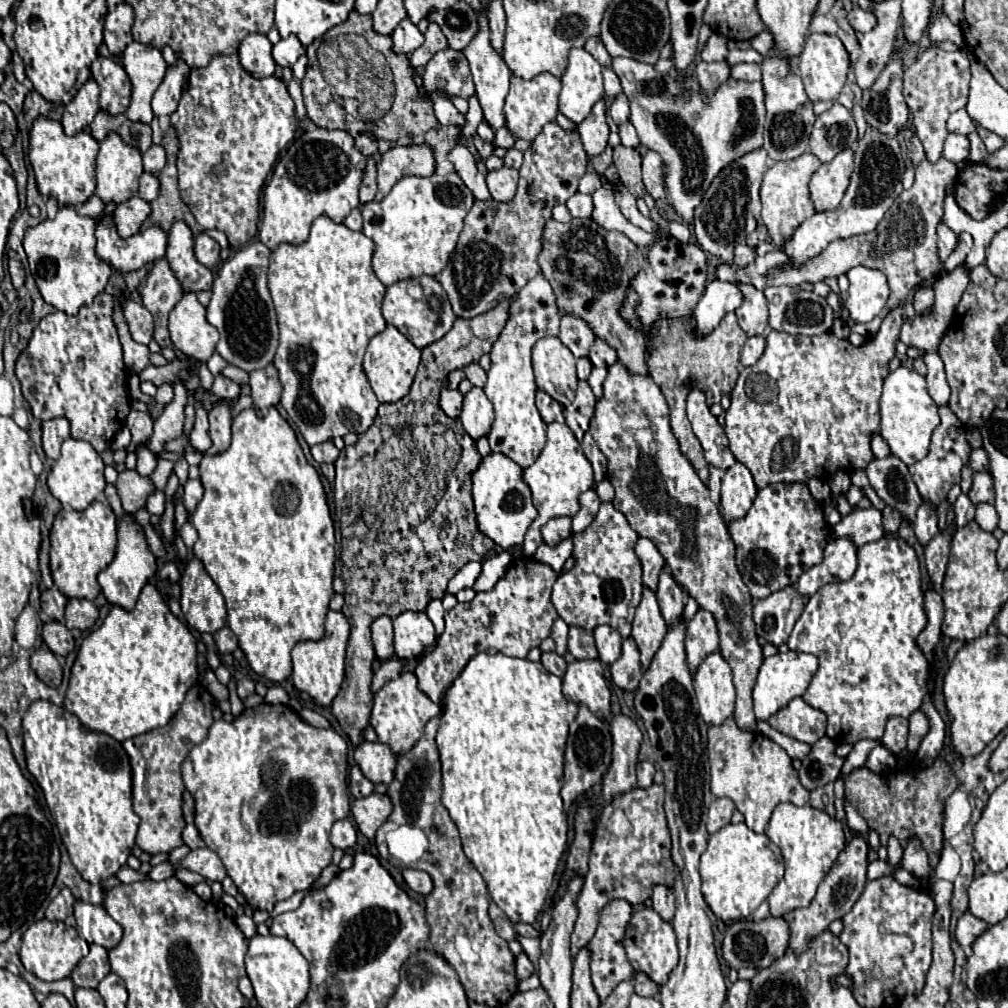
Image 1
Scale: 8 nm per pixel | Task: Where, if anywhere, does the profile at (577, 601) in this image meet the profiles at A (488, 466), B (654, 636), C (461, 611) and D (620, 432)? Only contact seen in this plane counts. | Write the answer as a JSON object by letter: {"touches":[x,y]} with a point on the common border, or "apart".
{"A":"apart","B":{"touches":[635,610]},"C":{"touches":[551,599]},"D":{"touches":[625,518]}}

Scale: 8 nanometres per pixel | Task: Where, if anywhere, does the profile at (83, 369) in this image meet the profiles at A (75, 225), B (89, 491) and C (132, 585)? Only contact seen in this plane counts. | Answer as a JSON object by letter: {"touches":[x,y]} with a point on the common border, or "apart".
{"A":{"touches":[80,308]},"B":{"touches":[87,442]},"C":"apart"}

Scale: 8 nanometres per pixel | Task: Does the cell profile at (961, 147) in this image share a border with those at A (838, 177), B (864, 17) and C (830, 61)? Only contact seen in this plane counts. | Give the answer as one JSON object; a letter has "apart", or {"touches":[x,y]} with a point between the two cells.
{"A":"apart","B":"apart","C":"apart"}

